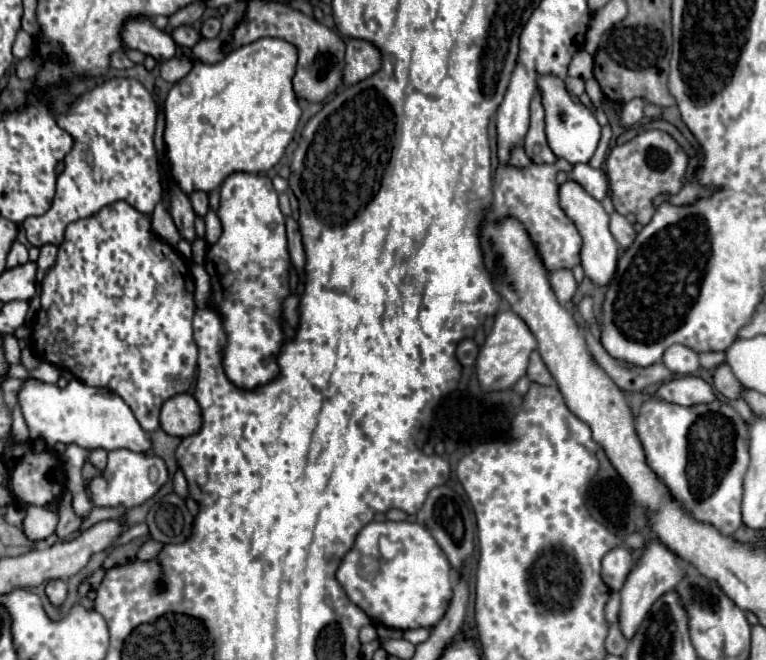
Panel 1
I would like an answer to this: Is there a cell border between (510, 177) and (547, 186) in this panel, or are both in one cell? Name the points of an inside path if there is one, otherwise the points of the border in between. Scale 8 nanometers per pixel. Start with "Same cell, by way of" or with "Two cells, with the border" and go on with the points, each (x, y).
Same cell, by way of (528, 188)

